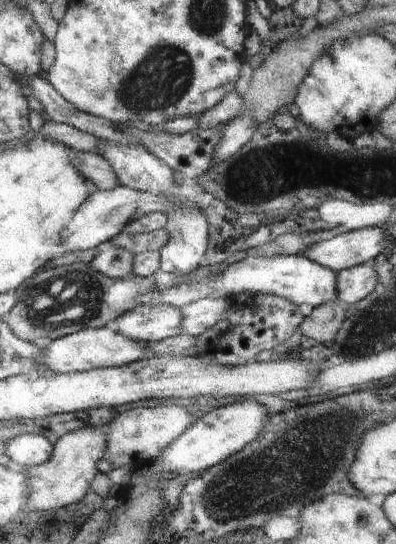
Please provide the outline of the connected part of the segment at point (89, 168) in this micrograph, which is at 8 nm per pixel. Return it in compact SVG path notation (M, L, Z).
M78 151L76 166L98 190L111 190L120 186L121 181L111 165L111 161L102 154Z

